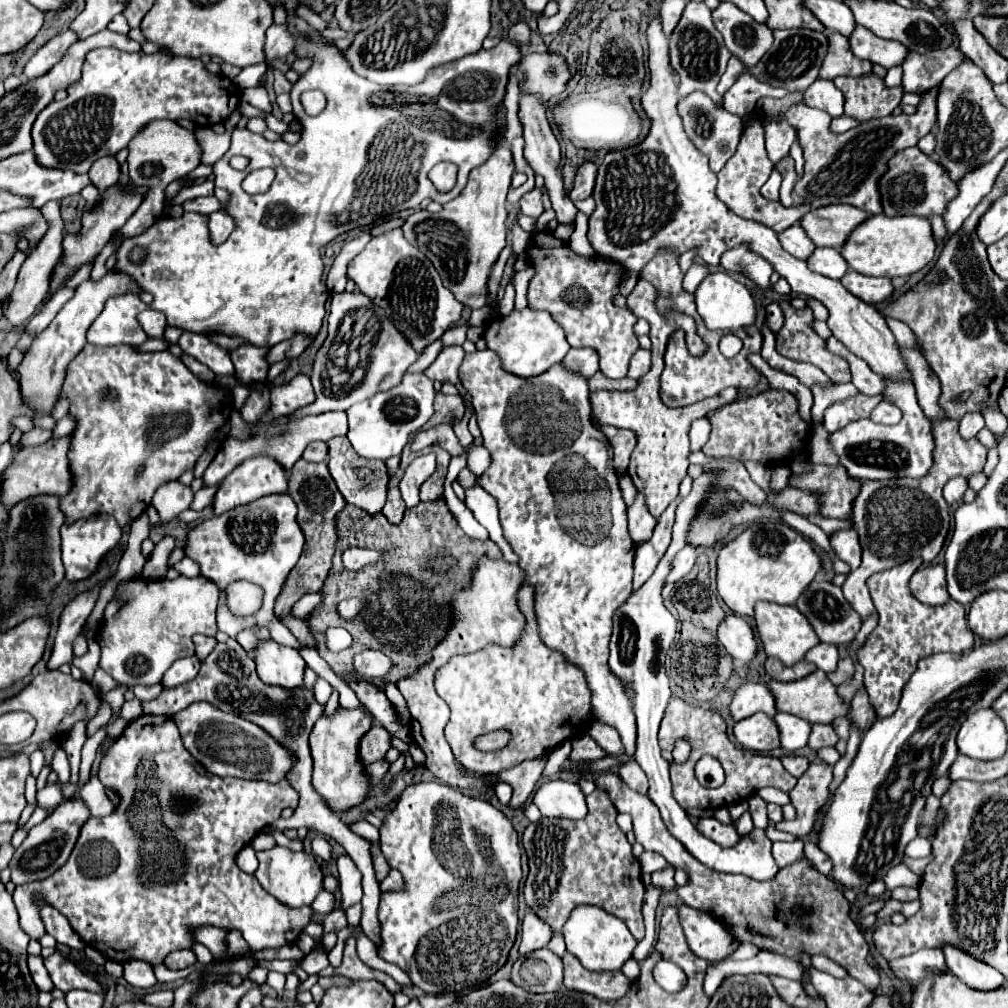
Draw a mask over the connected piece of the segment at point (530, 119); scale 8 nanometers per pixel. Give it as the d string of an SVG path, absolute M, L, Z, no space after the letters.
M521 95L521 101L519 101L519 119L523 123L523 137L525 137L525 159L529 161L531 169L539 175L543 175L545 179L545 189L549 193L549 199L553 203L553 209L557 213L557 221L559 223L567 223L567 221L575 221L575 215L577 215L577 207L573 205L573 201L569 199L569 195L565 193L565 187L563 187L563 175L561 175L561 169L559 169L559 161L561 161L561 149L559 149L559 141L555 139L553 131L551 131L551 125L547 121L547 115L545 115L545 107L541 103L541 99L537 95Z

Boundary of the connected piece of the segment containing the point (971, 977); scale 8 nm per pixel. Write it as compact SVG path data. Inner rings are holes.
M947 943L943 947L943 953L945 953L947 969L953 975L957 975L963 983L967 983L967 985L971 985L975 989L989 991L989 989L1001 987L1005 983L1005 977L999 971L995 971L987 963L971 957L969 953L965 953L963 949L959 949L955 945Z

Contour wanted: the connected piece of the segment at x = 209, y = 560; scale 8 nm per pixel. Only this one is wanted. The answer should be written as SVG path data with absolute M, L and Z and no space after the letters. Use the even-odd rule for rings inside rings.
M265 495L263 499L251 501L247 505L235 507L233 511L227 511L219 517L211 517L199 525L195 525L187 535L187 547L185 555L195 559L201 565L201 575L211 579L219 591L221 591L221 605L217 609L217 627L219 631L227 633L229 637L235 637L239 631L253 627L253 625L267 625L271 631L271 637L287 647L293 647L301 651L305 645L291 635L291 631L281 625L273 615L273 603L279 595L283 581L287 573L295 567L295 563L301 557L305 537L297 525L297 507L291 495ZM233 581L251 581L263 589L263 603L257 613L247 617L237 617L231 613L231 609L225 605L225 589Z

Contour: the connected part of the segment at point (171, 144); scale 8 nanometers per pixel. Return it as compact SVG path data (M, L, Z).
M159 119L159 121L151 123L151 125L147 125L143 131L139 131L139 135L135 135L135 139L131 139L129 157L127 157L129 177L131 177L131 181L135 185L149 187L149 193L147 193L145 201L139 205L139 209L125 223L125 227L119 229L125 237L141 235L147 227L151 227L157 221L157 217L161 217L165 187L171 181L181 179L187 173L191 173L201 163L201 153L203 153L203 149L199 147L195 131L189 131L189 129L181 127L181 125L177 125L175 121Z

